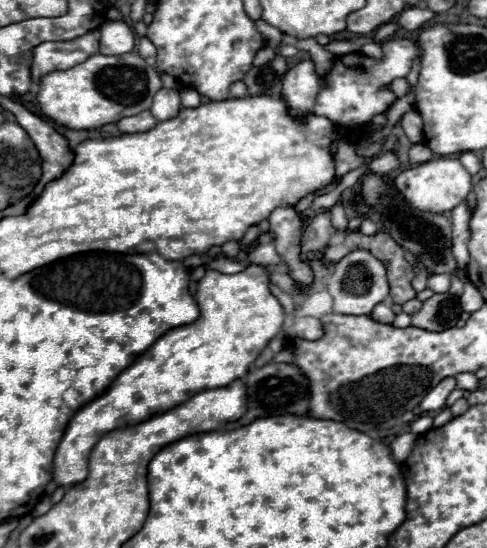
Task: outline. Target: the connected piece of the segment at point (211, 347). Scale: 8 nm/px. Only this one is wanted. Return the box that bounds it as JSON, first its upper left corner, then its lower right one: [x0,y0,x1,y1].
[54,266,284,486]

